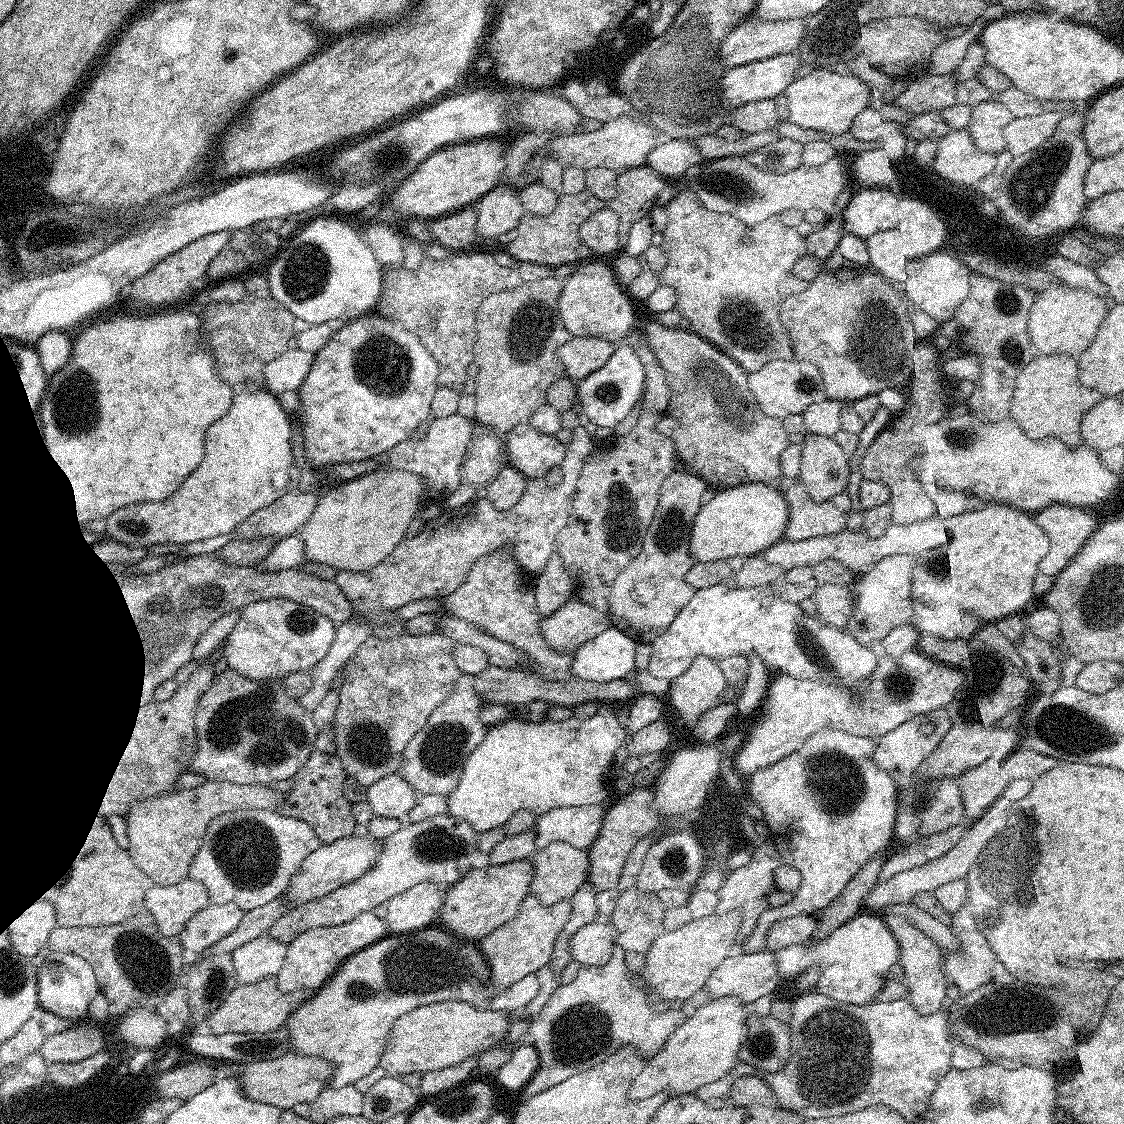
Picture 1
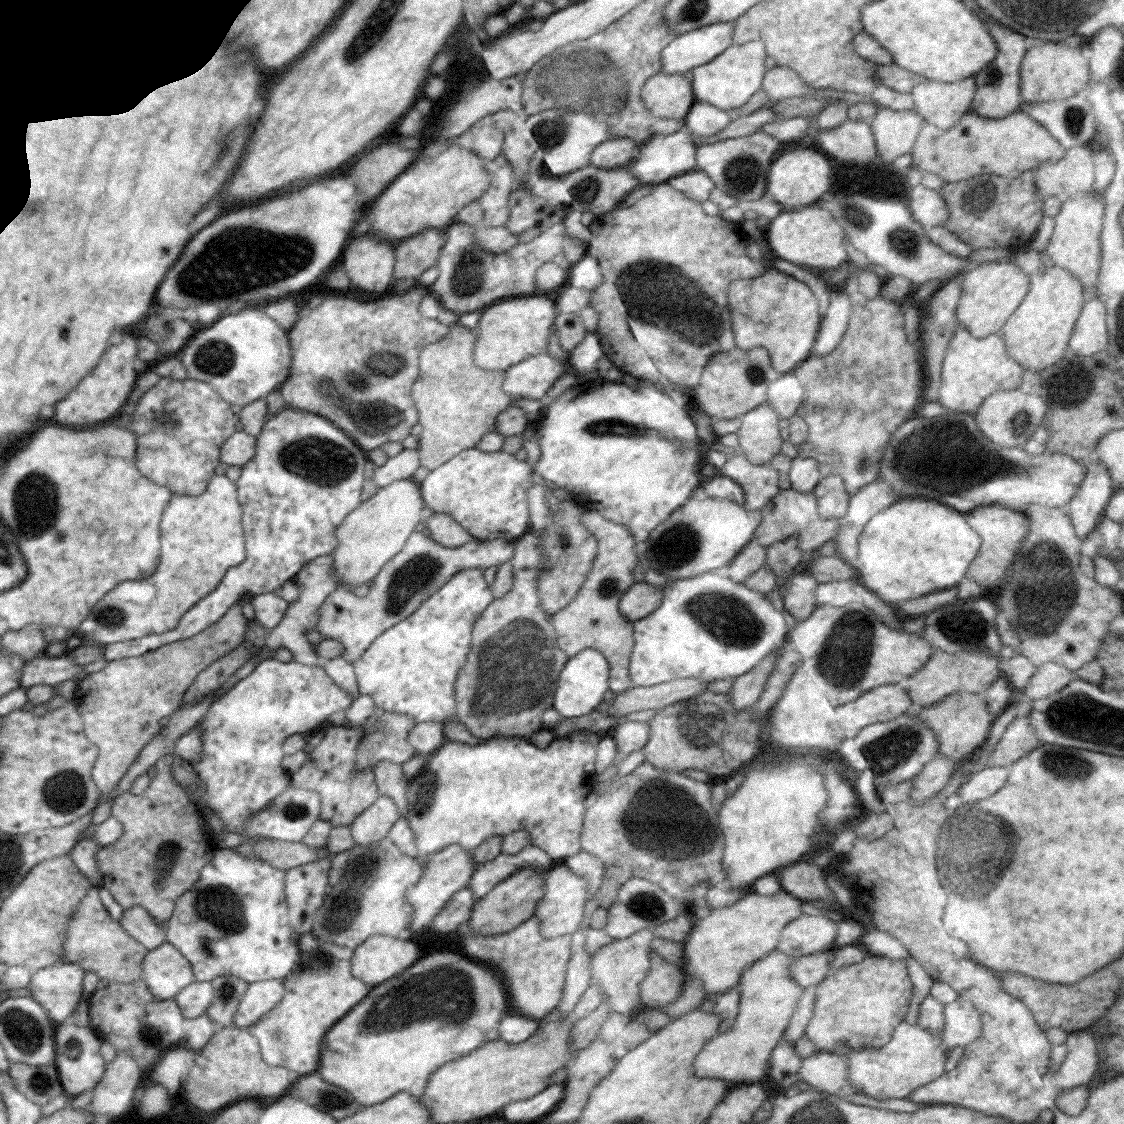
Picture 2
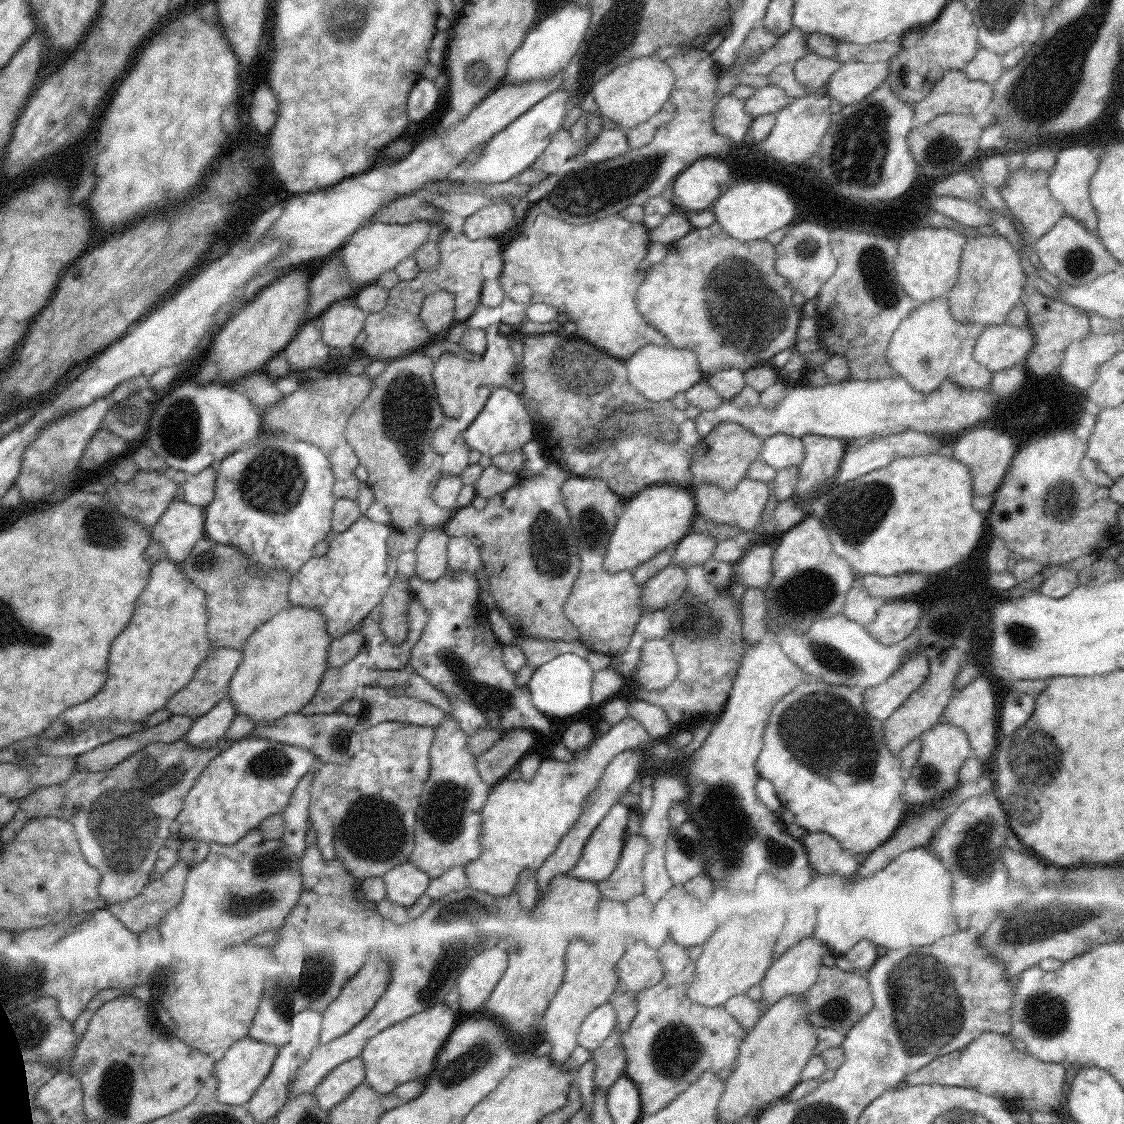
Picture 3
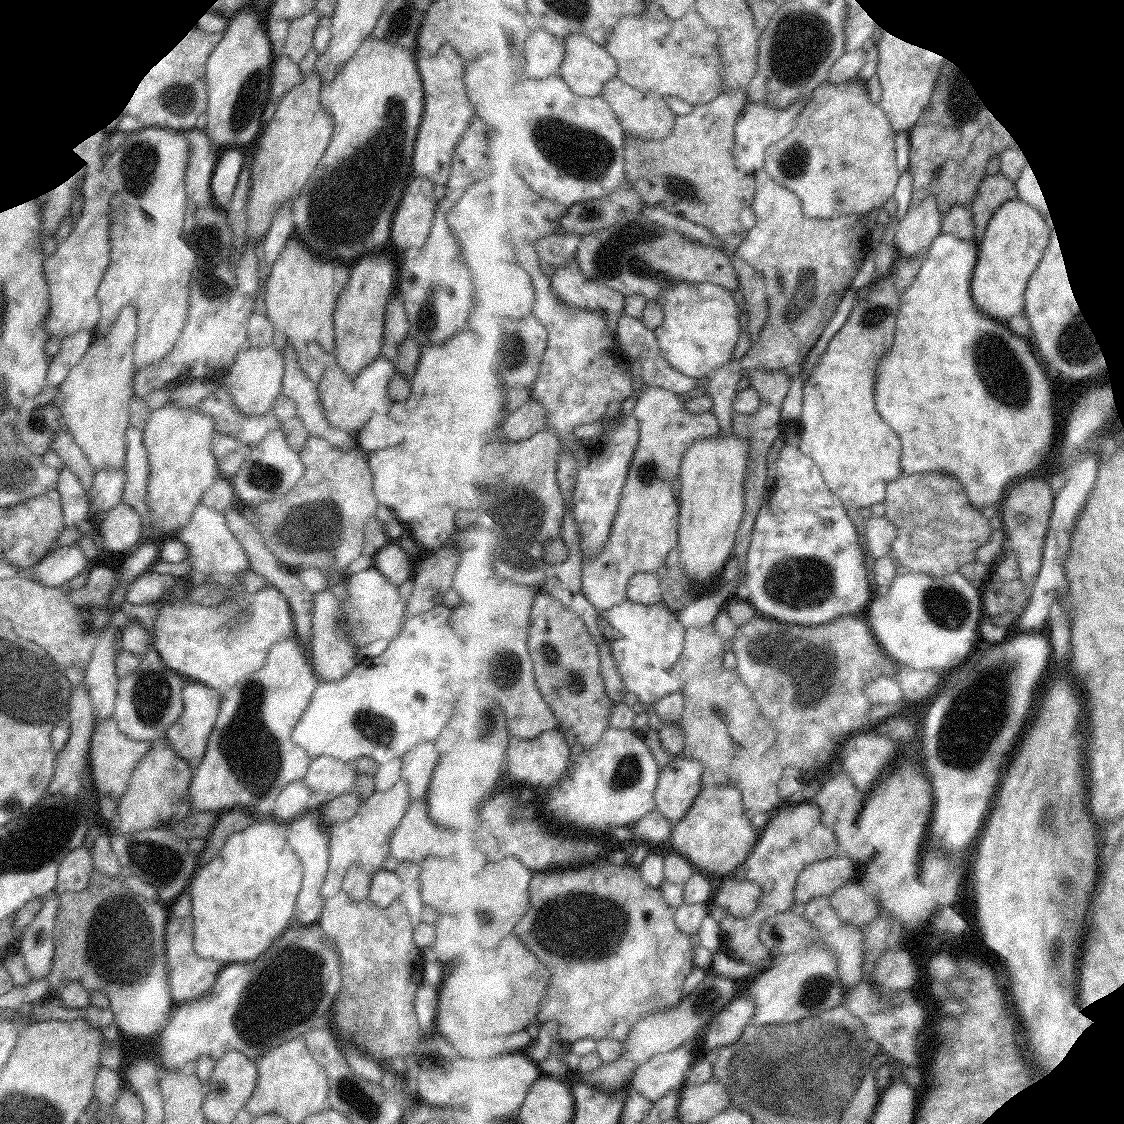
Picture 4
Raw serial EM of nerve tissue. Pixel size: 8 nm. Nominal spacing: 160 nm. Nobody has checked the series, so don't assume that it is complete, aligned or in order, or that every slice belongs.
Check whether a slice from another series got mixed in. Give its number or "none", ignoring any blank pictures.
none

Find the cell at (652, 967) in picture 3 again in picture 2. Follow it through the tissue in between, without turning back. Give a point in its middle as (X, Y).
(620, 966)

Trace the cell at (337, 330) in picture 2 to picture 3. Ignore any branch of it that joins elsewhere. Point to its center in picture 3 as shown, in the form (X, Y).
(317, 412)

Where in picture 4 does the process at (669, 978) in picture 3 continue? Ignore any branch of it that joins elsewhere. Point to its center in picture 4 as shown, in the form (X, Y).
(219, 307)

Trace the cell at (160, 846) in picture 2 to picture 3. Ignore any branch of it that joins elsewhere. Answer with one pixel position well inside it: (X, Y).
(161, 897)

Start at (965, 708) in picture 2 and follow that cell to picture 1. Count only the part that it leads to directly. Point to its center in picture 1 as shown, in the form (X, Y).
(980, 787)

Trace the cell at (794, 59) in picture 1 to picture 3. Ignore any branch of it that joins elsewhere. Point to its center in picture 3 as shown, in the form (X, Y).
(512, 151)

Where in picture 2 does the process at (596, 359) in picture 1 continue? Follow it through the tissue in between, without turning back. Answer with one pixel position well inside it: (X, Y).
(531, 379)

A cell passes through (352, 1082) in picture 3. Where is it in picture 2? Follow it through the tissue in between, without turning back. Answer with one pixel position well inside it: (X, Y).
(262, 997)

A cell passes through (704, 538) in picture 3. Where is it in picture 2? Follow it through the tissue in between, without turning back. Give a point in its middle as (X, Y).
(790, 513)

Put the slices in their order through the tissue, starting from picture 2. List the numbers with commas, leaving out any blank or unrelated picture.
2, 4, 1, 3

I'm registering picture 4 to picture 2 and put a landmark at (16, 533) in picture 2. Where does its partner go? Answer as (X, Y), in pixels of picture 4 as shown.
(996, 339)

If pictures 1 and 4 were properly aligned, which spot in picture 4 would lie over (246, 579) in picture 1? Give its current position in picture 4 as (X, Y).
(769, 345)

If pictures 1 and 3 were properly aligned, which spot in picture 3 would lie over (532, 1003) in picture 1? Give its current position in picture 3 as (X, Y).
(622, 1032)

